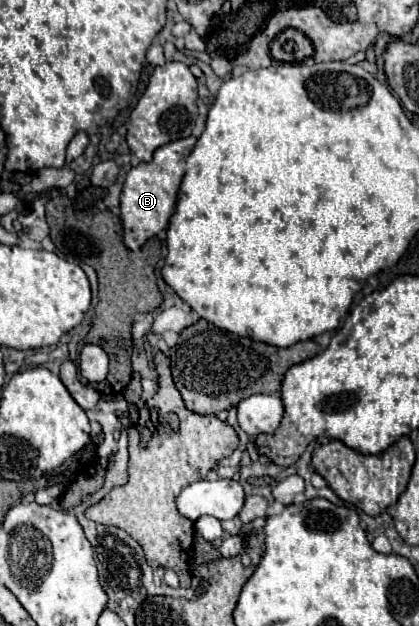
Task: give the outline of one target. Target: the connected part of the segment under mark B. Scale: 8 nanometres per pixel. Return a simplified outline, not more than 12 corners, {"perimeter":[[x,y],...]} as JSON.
{"perimeter":[[195,137],[163,145],[127,173],[123,241],[139,249],[175,209]]}

